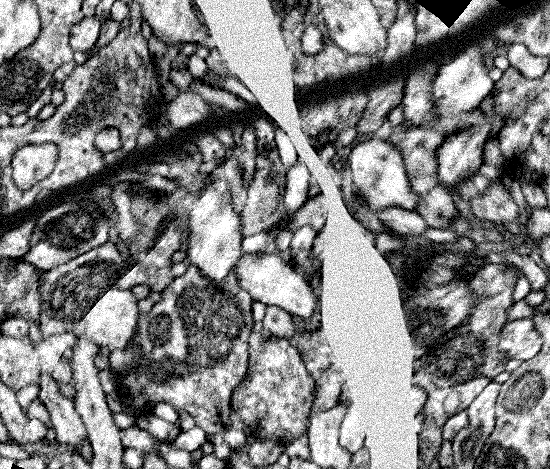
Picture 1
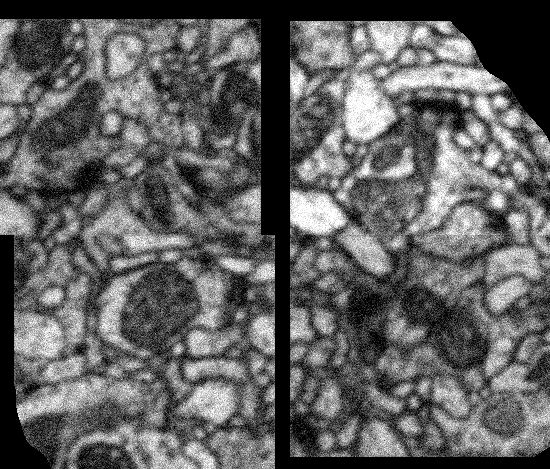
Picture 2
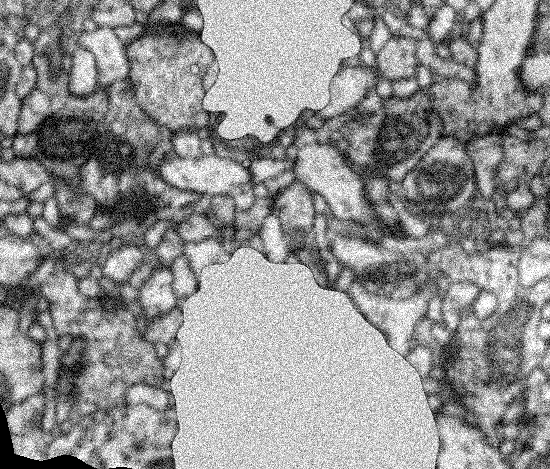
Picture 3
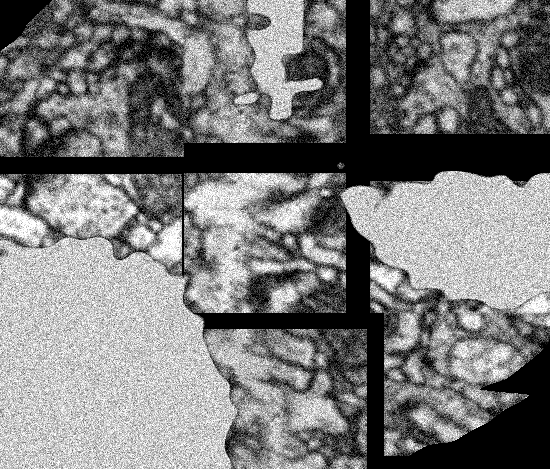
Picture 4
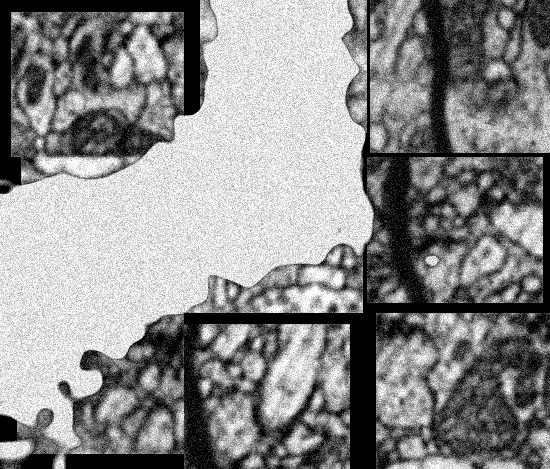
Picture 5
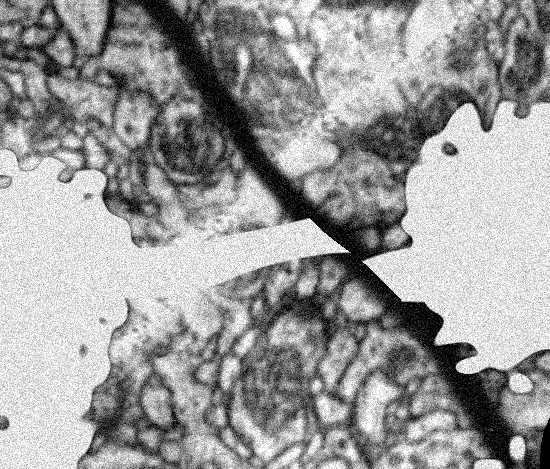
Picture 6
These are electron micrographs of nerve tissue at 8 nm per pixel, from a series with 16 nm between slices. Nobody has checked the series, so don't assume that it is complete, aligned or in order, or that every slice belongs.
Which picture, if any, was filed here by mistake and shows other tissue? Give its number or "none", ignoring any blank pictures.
none

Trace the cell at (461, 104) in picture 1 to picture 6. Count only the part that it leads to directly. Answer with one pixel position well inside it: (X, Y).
(374, 394)

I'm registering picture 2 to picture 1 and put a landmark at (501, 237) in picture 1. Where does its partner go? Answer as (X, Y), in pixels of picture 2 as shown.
(351, 387)

